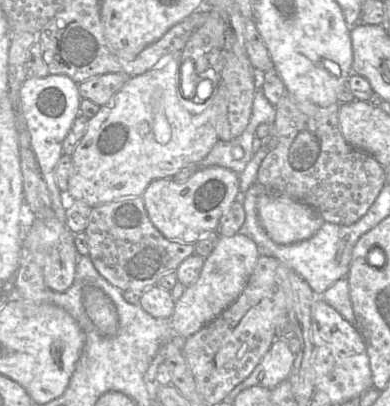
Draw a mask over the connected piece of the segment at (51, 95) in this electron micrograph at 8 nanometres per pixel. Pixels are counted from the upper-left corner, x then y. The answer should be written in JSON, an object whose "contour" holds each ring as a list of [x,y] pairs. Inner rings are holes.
{"contour":[[[49,74],[43,78],[26,78],[20,89],[22,111],[30,134],[32,150],[47,185],[52,210],[62,223],[66,223],[66,210],[62,204],[61,191],[55,180],[55,167],[63,155],[63,141],[74,120],[80,114],[81,99],[78,84],[66,75]]]}

